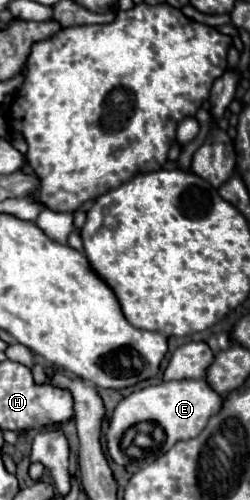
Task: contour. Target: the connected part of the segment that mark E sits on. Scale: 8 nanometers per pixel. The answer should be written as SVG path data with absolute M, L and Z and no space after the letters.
M203 379L167 381L167 383L159 383L159 385L151 385L151 387L133 391L131 395L127 395L125 399L121 399L117 403L117 407L109 419L109 427L107 427L107 435L105 435L109 457L119 465L129 465L129 457L121 449L121 439L123 439L125 431L129 427L133 427L135 423L141 423L141 421L159 423L165 431L165 445L167 445L167 449L171 449L181 439L197 437L205 429L209 417L219 411L219 405L221 405L221 397Z

